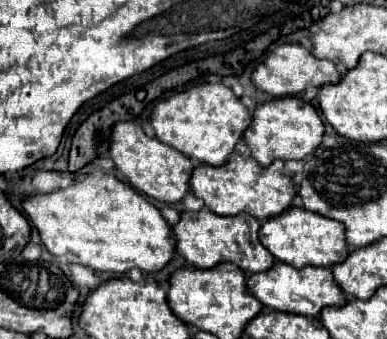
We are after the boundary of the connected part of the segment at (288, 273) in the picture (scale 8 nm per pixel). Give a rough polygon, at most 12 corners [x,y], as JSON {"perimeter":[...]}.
{"perimeter":[[277,262],[247,276],[265,308],[319,318],[349,302],[331,268]]}

